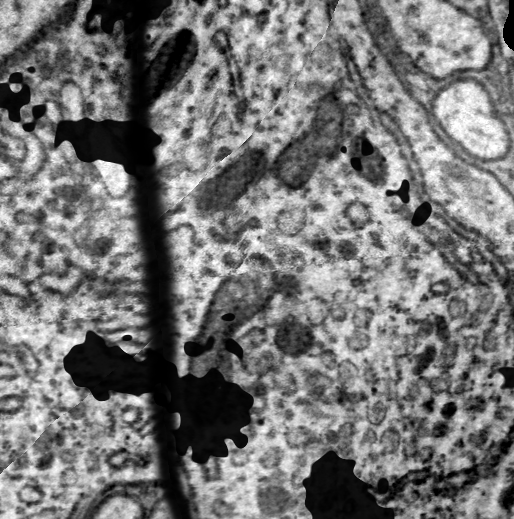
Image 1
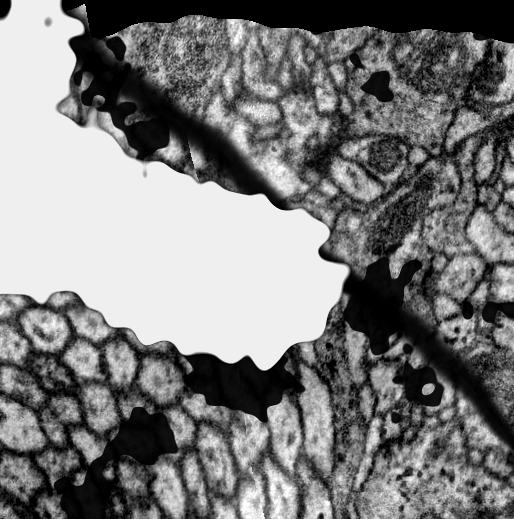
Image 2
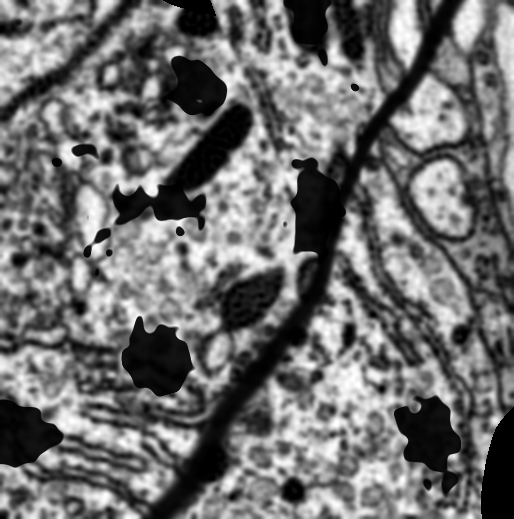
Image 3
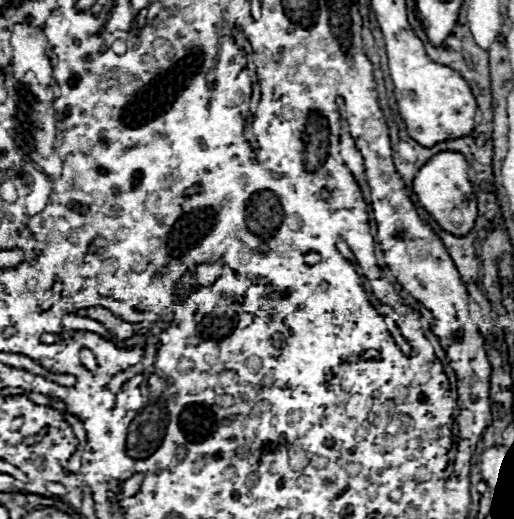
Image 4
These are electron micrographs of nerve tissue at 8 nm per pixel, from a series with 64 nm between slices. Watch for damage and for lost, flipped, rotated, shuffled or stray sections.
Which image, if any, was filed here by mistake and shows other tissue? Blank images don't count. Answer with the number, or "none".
2

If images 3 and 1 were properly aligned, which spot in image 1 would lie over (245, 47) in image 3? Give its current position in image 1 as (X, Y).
(204, 8)

